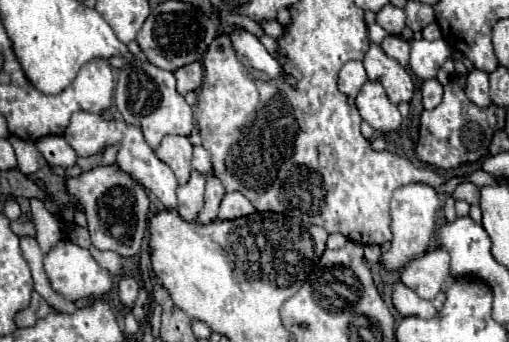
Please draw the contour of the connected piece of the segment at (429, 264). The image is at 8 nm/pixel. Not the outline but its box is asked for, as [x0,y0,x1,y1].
[400,247,450,299]

